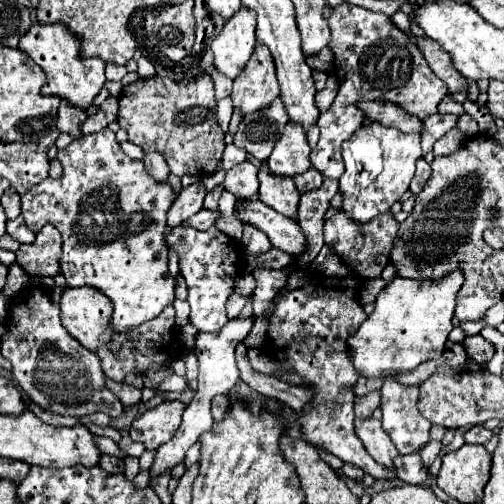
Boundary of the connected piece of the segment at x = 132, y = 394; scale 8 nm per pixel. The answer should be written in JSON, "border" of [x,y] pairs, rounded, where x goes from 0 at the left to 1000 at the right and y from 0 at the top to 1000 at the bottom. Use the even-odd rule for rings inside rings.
{"border":[[[210,752],[214,772],[254,808],[254,804],[274,804],[282,796],[282,780],[278,772],[270,772],[266,764],[250,764],[250,760],[234,760],[222,752]]]}

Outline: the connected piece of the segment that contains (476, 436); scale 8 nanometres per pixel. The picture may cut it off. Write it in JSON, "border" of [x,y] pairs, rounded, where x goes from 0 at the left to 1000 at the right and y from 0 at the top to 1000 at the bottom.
{"border":[[[956,843],[933,847],[933,851],[921,859],[921,875],[925,875],[925,879],[952,879],[952,883],[960,883],[964,875],[972,875],[972,867],[976,867],[976,855],[968,855],[968,851],[956,847]]]}

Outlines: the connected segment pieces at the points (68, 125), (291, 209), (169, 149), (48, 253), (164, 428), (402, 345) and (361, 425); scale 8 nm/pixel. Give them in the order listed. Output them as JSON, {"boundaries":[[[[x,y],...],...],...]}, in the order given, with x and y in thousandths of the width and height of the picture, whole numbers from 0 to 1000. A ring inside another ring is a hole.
{"boundaries":[[[[119,200],[119,216],[115,216],[115,260],[119,264],[135,264],[147,276],[163,272],[159,260],[159,244],[171,236],[171,220],[135,208],[135,200]]],[[[524,323],[512,335],[512,355],[516,355],[516,379],[512,379],[516,399],[560,427],[587,435],[595,383],[587,379],[579,351],[548,351]]],[[[401,145],[389,165],[369,173],[349,169],[333,153],[274,157],[250,169],[234,196],[234,244],[254,260],[254,280],[282,292],[286,304],[321,304],[345,347],[417,347],[433,335],[448,284],[429,236],[425,165],[413,149]]],[[[91,446],[71,462],[71,478],[60,486],[40,486],[32,498],[32,522],[56,542],[75,550],[107,550],[119,542],[115,518],[123,502],[119,458]]],[[[325,796],[313,808],[286,815],[274,831],[266,831],[258,867],[306,895],[349,859],[361,839],[365,808],[369,804],[361,796]]],[[[913,534],[869,558],[825,558],[782,550],[746,589],[738,625],[690,673],[702,728],[722,748],[762,748],[782,736],[817,736],[849,712],[881,700],[881,681],[897,657],[905,585],[921,562]]],[[[742,827],[706,831],[702,835],[702,859],[722,879],[726,895],[734,899],[734,907],[746,919],[758,919],[766,927],[782,927],[778,911],[790,903],[790,895],[786,895],[778,871],[770,867],[770,859],[758,851],[758,835],[750,835]]]]}

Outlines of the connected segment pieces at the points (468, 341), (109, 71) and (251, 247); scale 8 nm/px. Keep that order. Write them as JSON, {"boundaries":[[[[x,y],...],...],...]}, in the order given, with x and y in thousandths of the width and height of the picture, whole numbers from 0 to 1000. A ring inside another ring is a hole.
{"boundaries":[[[[956,665],[925,669],[925,673],[917,677],[917,685],[921,685],[921,692],[925,692],[929,708],[933,708],[933,712],[940,712],[948,724],[968,720],[968,716],[980,708],[980,700],[984,700],[980,685],[976,685],[972,677],[964,677]]],[[[210,125],[210,157],[214,161],[238,161],[246,149],[250,149],[250,133],[246,129]]],[[[484,446],[484,466],[480,466],[476,482],[480,482],[488,506],[520,506],[520,502],[532,502],[540,494],[528,462],[520,462],[504,446]]]]}

